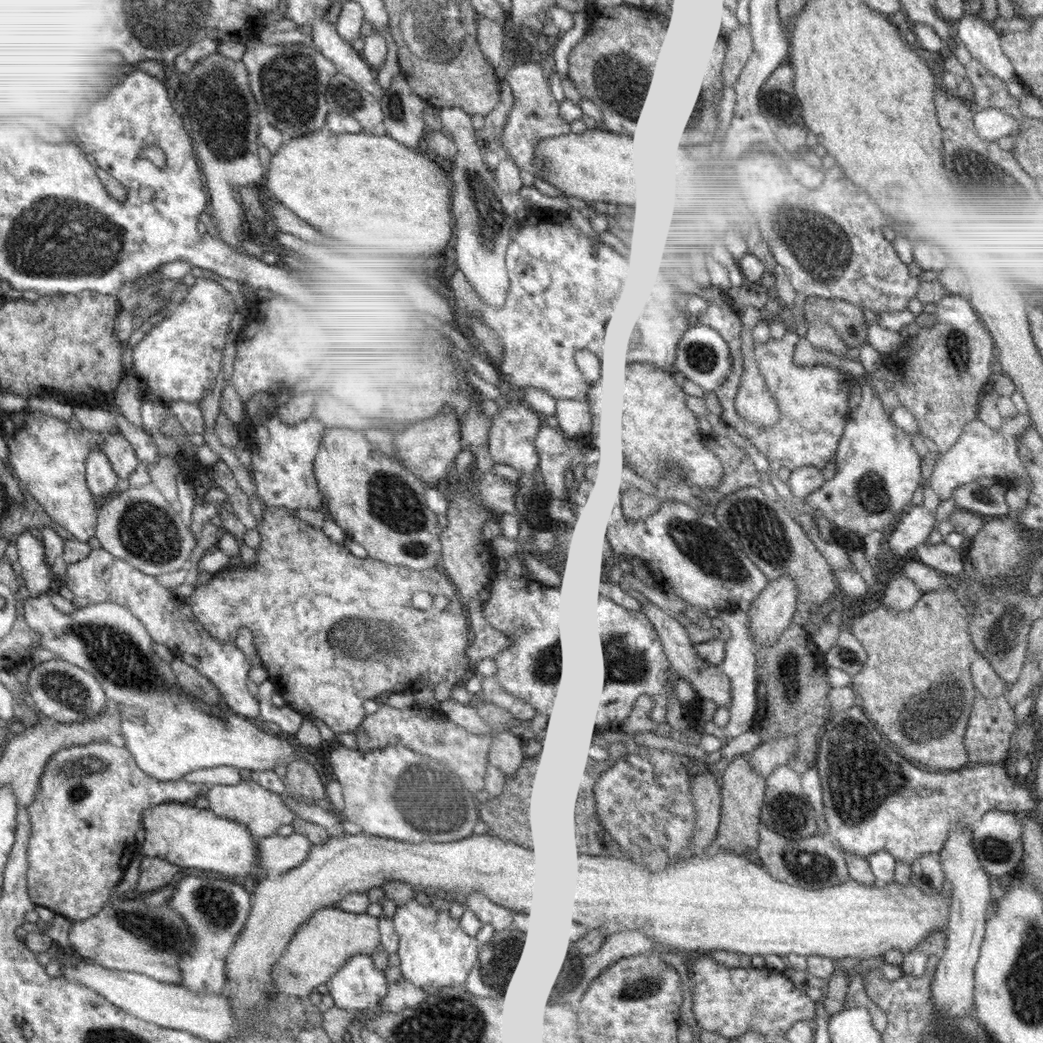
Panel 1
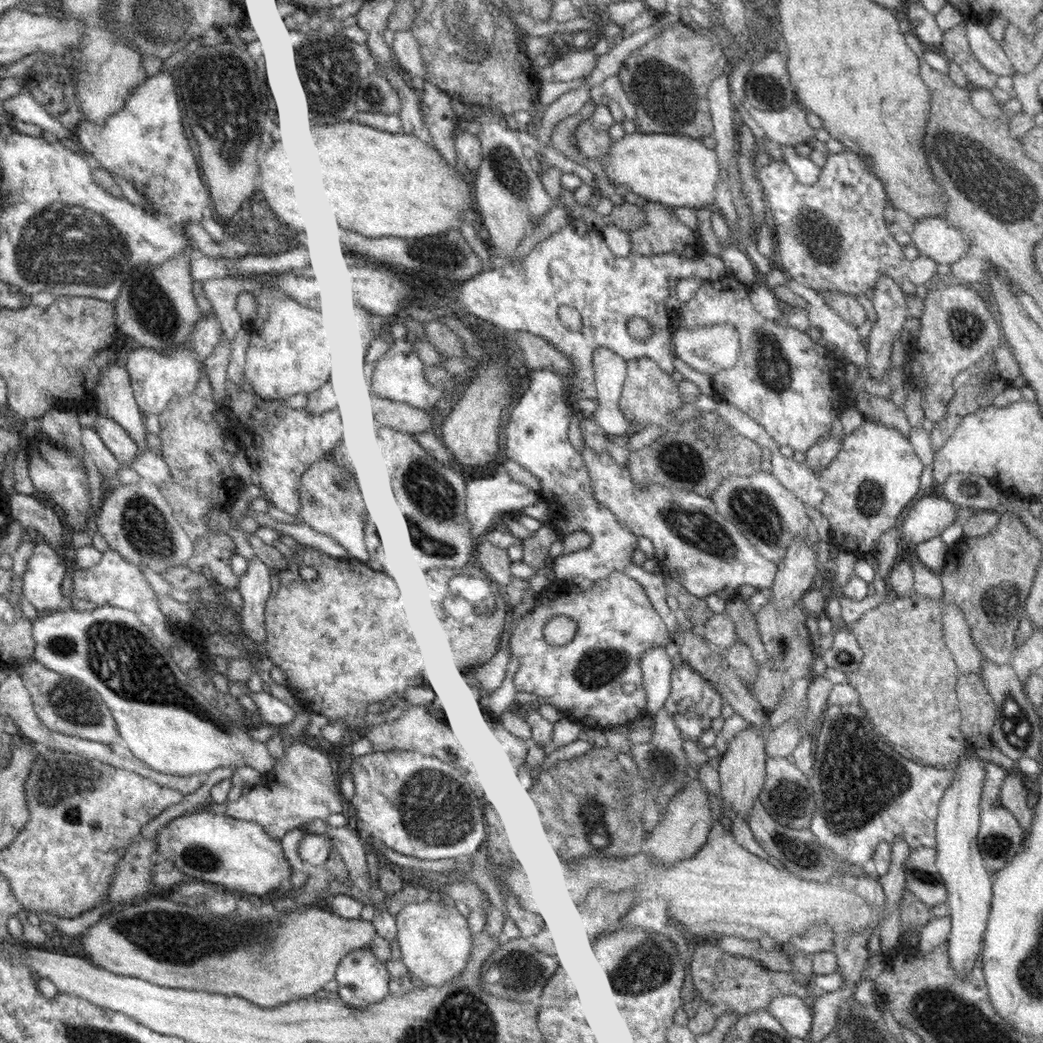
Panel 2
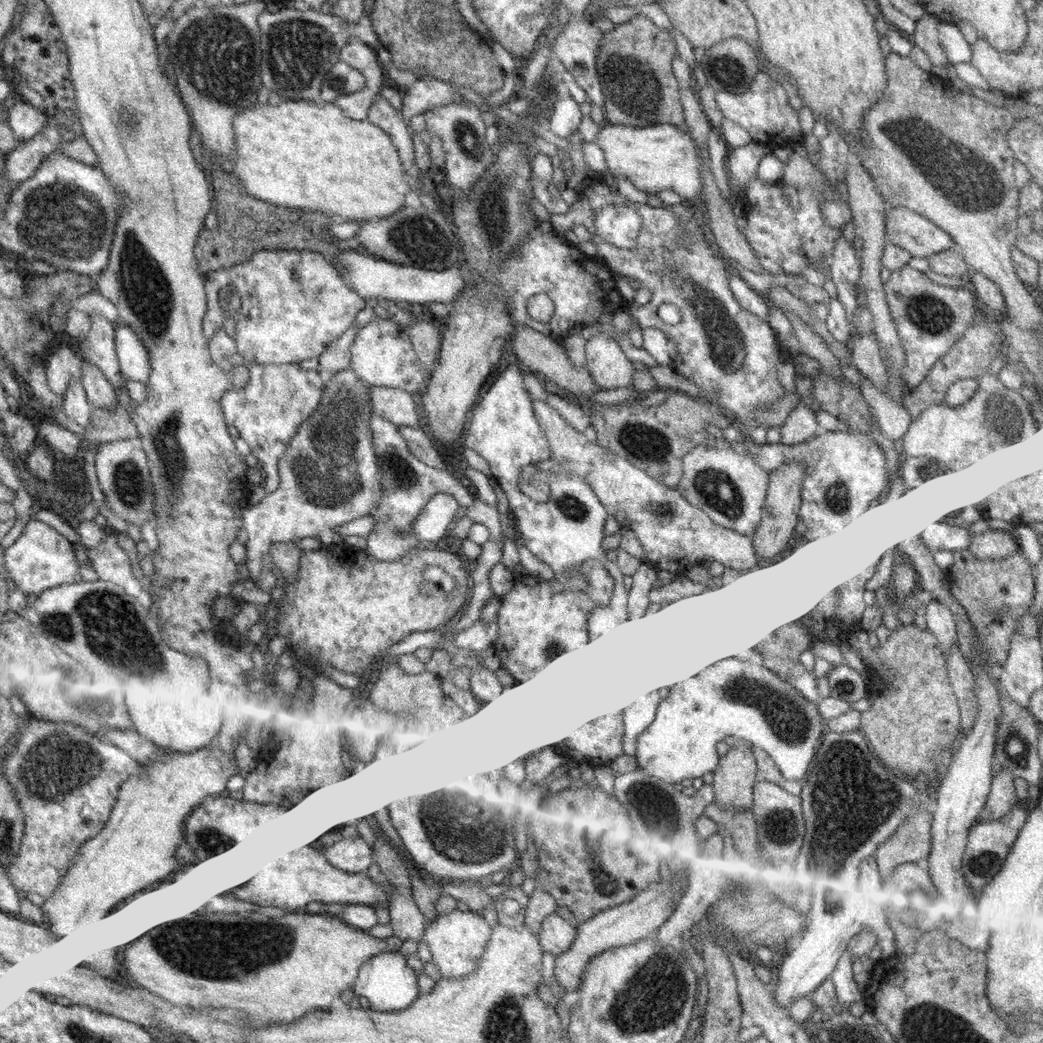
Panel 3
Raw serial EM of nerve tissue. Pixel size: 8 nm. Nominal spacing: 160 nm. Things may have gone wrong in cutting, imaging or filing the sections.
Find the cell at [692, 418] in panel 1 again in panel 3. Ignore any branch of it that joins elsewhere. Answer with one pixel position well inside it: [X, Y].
[606, 361]

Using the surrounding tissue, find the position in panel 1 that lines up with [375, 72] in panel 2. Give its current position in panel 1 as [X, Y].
[345, 74]

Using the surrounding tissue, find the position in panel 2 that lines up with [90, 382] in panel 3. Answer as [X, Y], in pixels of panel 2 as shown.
[96, 409]

